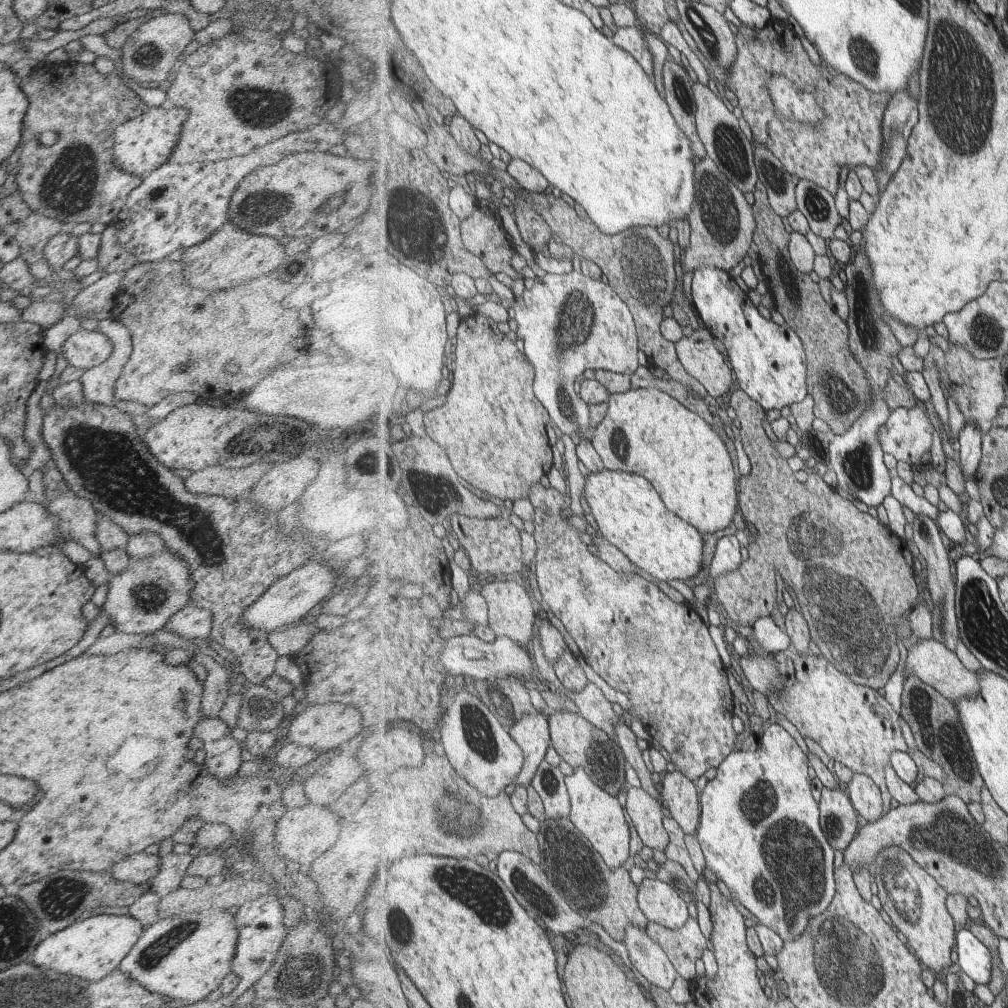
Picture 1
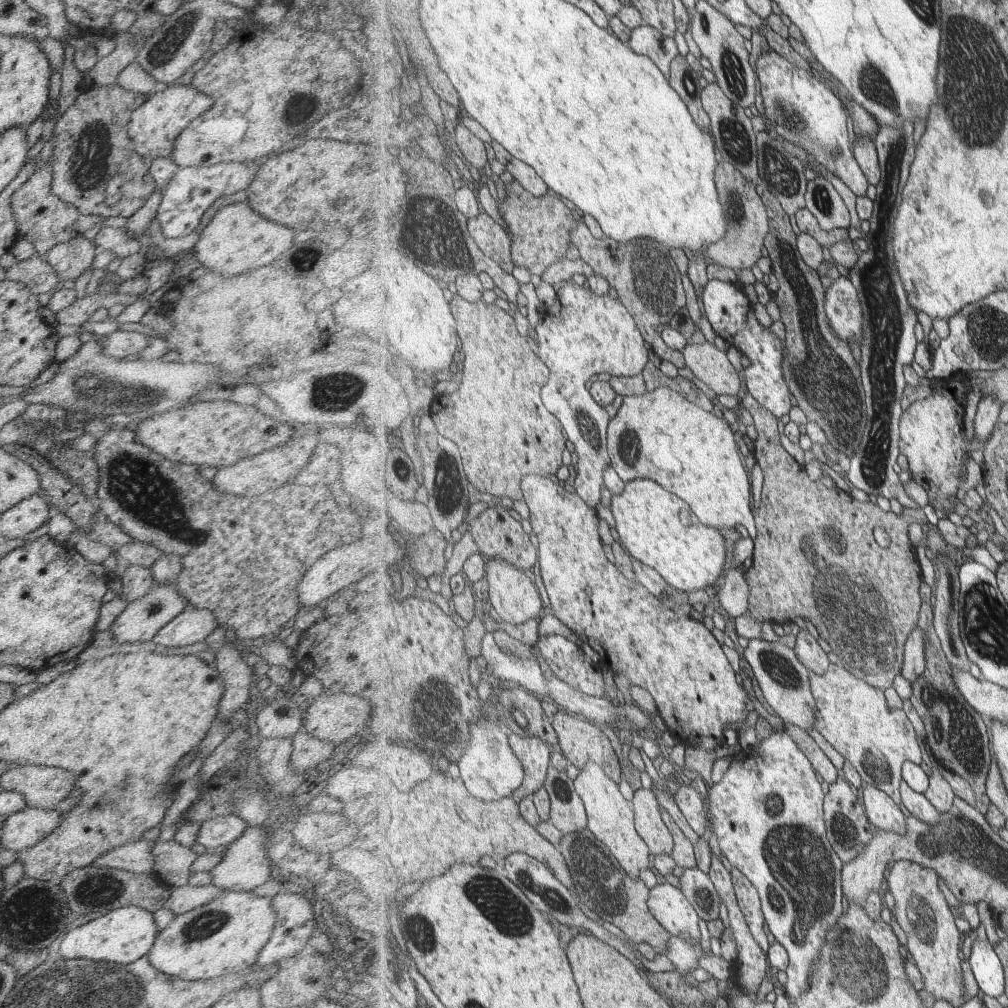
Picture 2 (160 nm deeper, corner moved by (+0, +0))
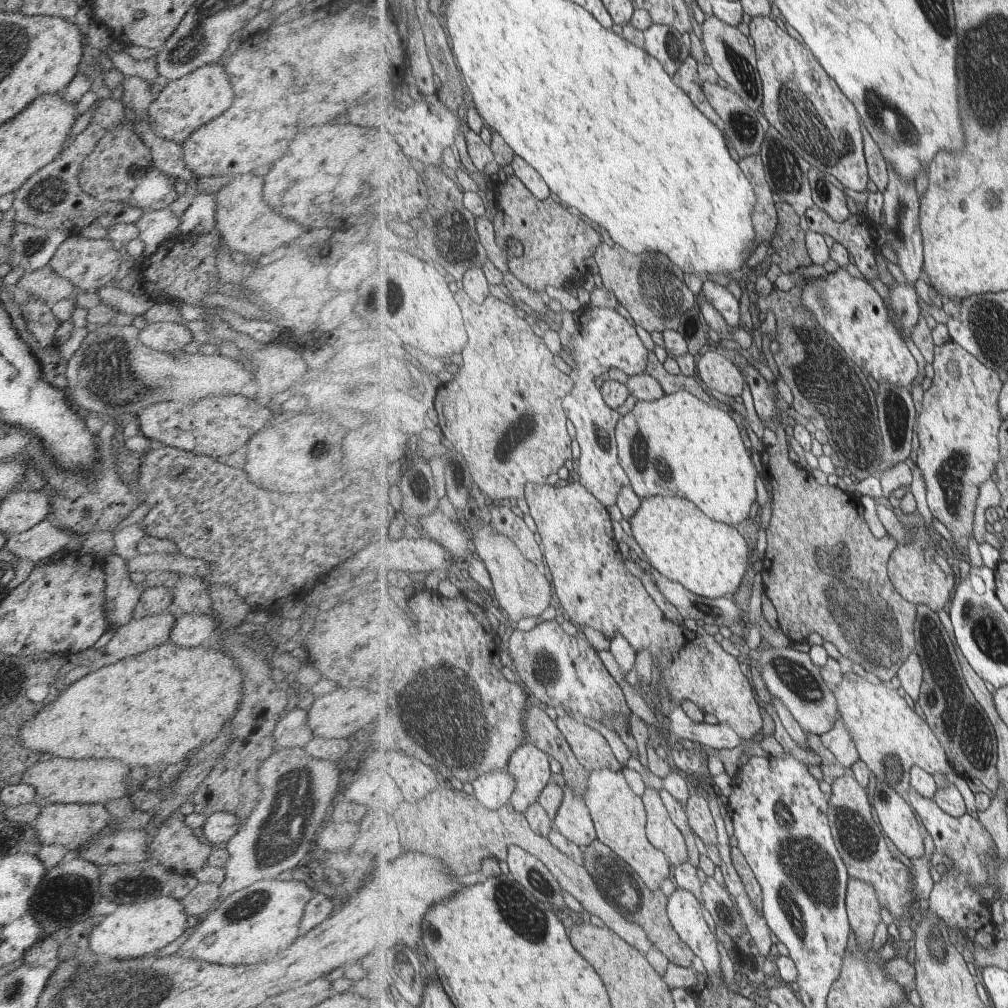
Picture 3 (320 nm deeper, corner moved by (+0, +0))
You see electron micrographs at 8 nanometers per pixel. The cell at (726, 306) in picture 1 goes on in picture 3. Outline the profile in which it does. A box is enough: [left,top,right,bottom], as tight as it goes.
[702,280,741,327]

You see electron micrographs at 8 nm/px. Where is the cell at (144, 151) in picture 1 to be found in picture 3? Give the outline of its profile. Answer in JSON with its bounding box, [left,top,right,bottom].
[149,63,235,144]

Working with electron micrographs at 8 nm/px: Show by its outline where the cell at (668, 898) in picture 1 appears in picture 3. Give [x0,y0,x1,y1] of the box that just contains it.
[668,887,721,977]

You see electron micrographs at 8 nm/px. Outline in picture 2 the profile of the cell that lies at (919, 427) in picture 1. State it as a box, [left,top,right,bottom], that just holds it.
[900,379,986,512]

